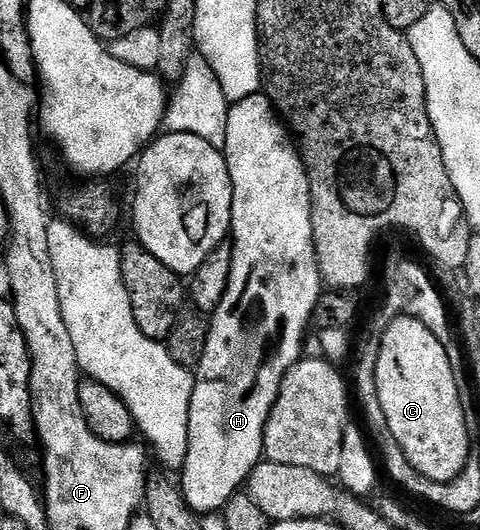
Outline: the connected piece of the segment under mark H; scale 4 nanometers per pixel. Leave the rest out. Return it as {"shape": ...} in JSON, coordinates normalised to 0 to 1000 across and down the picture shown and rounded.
{"shape":[[[552,177],[479,196],[467,292],[483,336],[477,434],[483,506],[467,562],[458,562],[458,577],[450,577],[433,604],[438,628],[425,653],[425,675],[408,696],[392,781],[392,857],[375,885],[379,938],[390,955],[415,970],[446,970],[469,960],[490,928],[519,906],[529,881],[548,874],[554,796],[602,694],[631,677],[638,617],[648,617],[654,579],[675,549],[654,470],[638,309],[606,251],[573,211],[571,194]]]}

